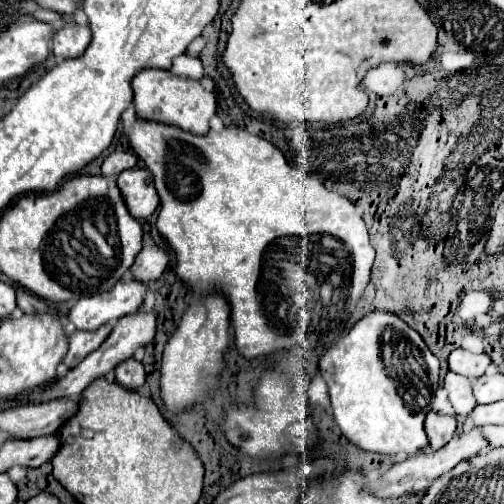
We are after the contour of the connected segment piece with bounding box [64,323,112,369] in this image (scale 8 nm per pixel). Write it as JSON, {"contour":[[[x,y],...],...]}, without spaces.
{"contour":[[[108,323],[96,331],[74,331],[70,335],[70,347],[64,357],[66,365],[70,369],[76,367],[88,353],[96,351],[104,343],[104,339],[110,335],[110,331],[112,331],[112,325],[108,325]]]}

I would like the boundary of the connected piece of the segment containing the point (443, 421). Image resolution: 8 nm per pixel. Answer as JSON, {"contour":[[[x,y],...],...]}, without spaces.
{"contour":[[[430,411],[426,417],[424,429],[426,429],[428,441],[430,441],[430,449],[438,451],[452,439],[452,435],[456,431],[456,419]]]}

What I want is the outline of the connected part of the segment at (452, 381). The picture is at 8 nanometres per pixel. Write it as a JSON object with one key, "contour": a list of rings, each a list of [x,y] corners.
{"contour":[[[448,373],[446,381],[444,381],[444,389],[448,391],[448,399],[456,409],[456,415],[466,417],[478,403],[472,395],[472,385],[466,377],[458,375],[458,373]]]}

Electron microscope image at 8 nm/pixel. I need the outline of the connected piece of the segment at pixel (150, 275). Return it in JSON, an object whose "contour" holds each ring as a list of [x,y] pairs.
{"contour":[[[154,243],[144,245],[140,255],[136,255],[136,261],[134,261],[132,269],[130,269],[132,277],[136,277],[138,281],[146,281],[146,283],[154,281],[164,273],[168,261],[170,261],[170,257],[162,247],[154,245]]]}

